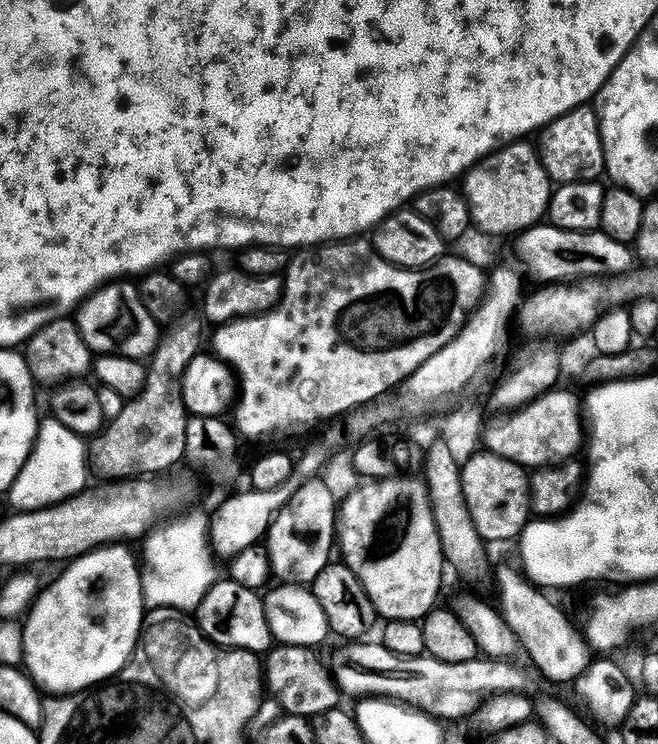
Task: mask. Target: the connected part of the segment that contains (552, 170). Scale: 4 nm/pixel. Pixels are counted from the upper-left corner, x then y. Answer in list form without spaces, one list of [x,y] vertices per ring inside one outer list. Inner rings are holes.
[[[595,107],[575,108],[562,114],[562,118],[550,122],[543,128],[538,139],[540,160],[553,185],[599,181],[605,175],[604,143],[600,133],[600,117]]]

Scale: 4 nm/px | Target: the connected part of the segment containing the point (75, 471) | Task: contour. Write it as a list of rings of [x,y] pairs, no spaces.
[[[48,418],[45,424],[43,421],[26,466],[22,466],[18,478],[6,493],[6,499],[16,507],[13,509],[17,513],[41,512],[43,508],[55,508],[81,495],[89,487],[88,468],[90,472],[90,448],[84,444],[87,444],[85,437],[74,434],[54,418]]]

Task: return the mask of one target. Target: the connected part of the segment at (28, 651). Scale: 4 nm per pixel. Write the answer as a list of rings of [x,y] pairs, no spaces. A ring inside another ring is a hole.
[[[105,546],[71,561],[23,621],[23,663],[45,693],[59,698],[89,691],[119,676],[132,659],[146,605],[142,564],[128,548]]]

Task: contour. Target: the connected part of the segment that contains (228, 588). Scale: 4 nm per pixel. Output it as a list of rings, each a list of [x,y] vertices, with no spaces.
[[[230,578],[221,579],[208,592],[198,609],[200,631],[218,648],[264,654],[273,647],[272,631],[260,592],[246,590]]]

